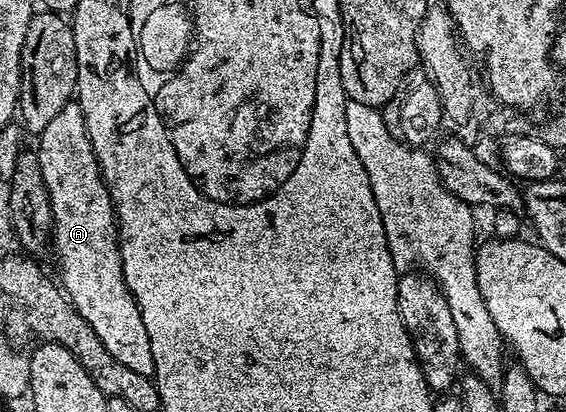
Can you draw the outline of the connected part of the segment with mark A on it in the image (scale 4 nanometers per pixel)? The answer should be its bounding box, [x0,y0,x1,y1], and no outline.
[35,101,152,376]

